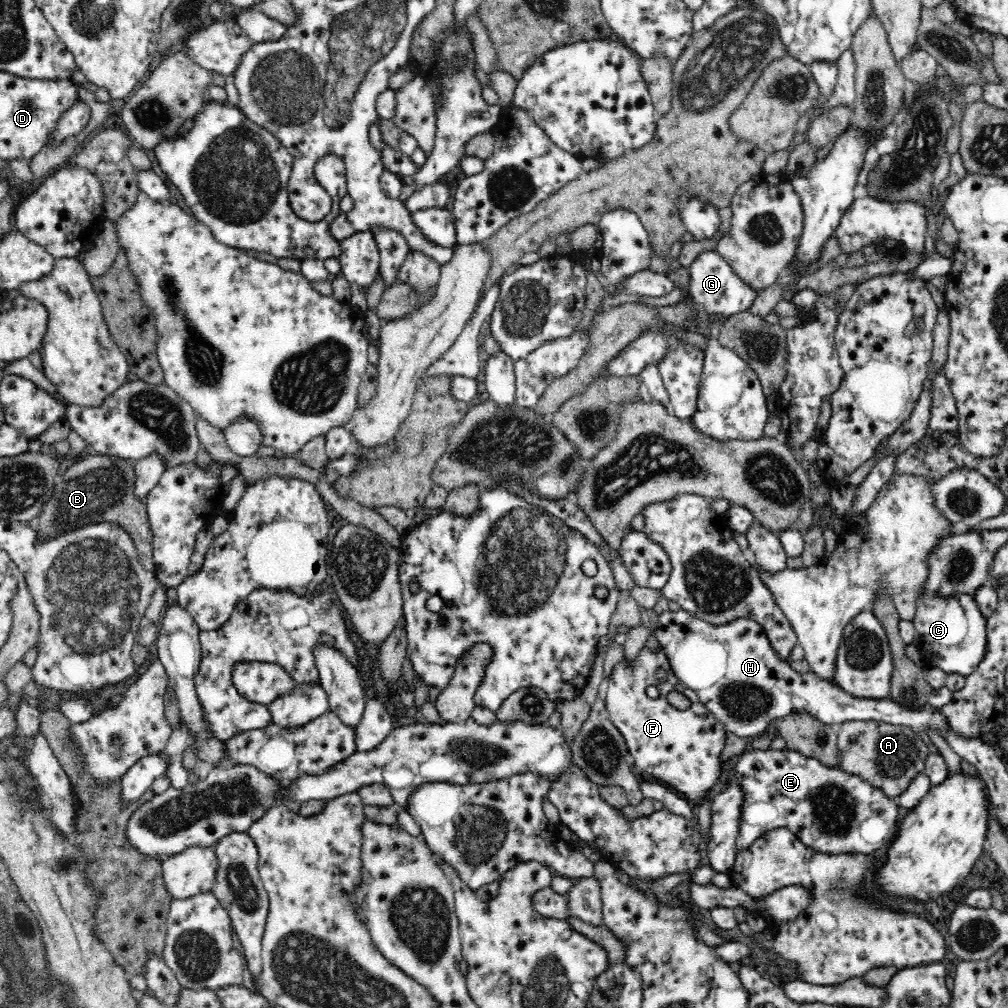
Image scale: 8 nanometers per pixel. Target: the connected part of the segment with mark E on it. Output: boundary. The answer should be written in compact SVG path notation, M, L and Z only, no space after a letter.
M746 750L736 763L736 783L745 790L745 803L741 818L738 849L752 844L754 838L768 829L786 827L795 832L800 841L808 846L840 853L841 850L856 850L858 853L874 853L886 844L893 843L899 832L900 805L882 789L874 787L860 777L849 776L832 768L825 768L820 761L808 758L800 752L785 750Z

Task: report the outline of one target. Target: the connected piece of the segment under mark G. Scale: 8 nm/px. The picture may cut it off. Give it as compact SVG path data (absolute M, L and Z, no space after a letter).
M702 252L689 266L691 281L687 290L684 290L684 298L696 299L700 307L707 312L721 312L721 314L734 314L744 311L748 307L757 292L740 283L740 279L730 272L729 265L715 252Z

